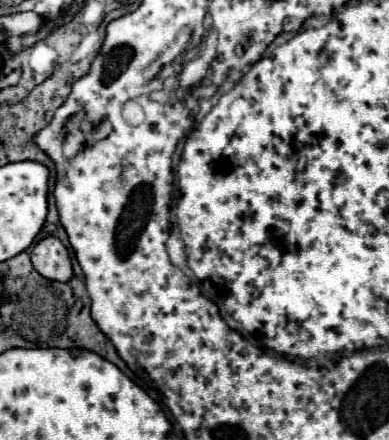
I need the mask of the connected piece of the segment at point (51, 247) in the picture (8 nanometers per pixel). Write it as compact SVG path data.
M44 237L32 249L32 265L38 273L52 281L68 281L72 277L72 263L68 249L56 237Z

